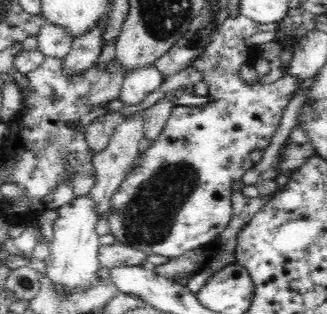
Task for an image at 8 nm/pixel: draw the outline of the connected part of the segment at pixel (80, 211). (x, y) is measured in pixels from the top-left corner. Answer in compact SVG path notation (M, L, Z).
M86 194L73 198L56 210L59 216L53 223L53 238L49 243L50 254L44 260L46 276L56 285L56 289L64 289L64 295L87 291L87 287L102 279L97 275L100 268L97 258L100 235L95 232L99 218L94 210L94 201Z

